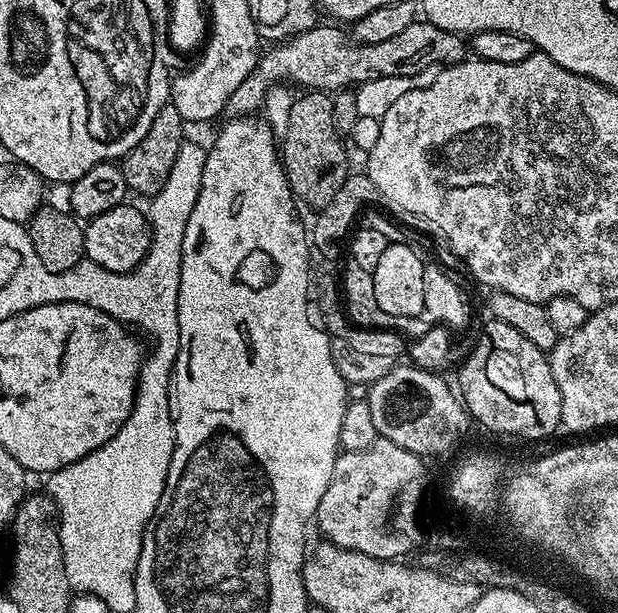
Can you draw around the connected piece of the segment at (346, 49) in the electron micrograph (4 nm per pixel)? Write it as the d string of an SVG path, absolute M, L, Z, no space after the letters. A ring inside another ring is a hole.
M424 20L415 26L405 28L400 35L390 40L381 40L379 44L353 44L344 42L344 34L339 25L318 24L306 32L296 34L279 44L273 45L259 55L256 67L234 88L226 107L232 116L252 116L264 105L269 90L279 87L279 82L293 82L312 92L335 92L351 87L353 84L378 80L382 76L409 76L408 62L417 58L421 67L436 63L451 64L463 59L466 54L466 42L463 37L454 37L449 30L439 30L433 22Z

